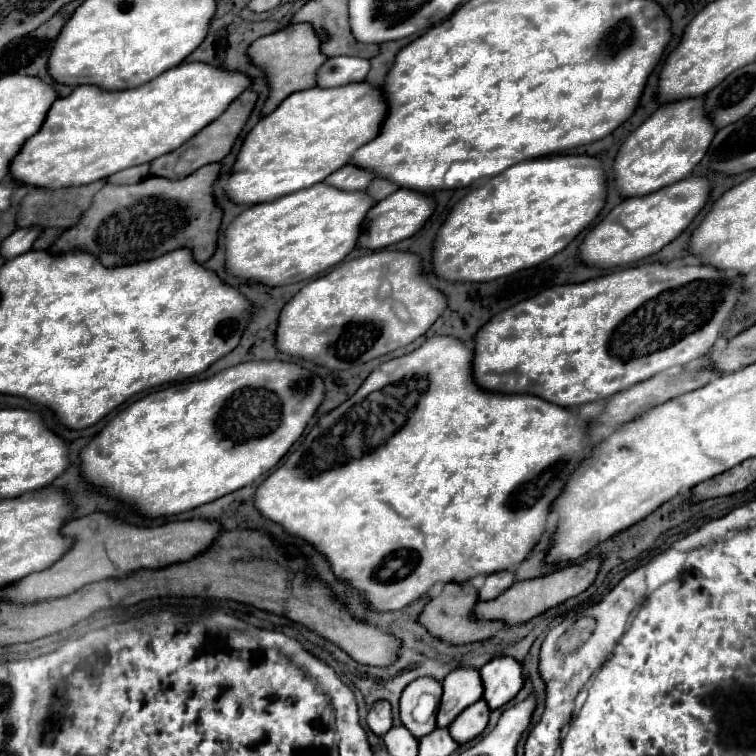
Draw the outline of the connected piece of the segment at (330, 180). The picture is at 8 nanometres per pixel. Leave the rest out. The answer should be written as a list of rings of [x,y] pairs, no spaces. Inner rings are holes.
[[[346,164],[340,170],[332,172],[326,178],[326,184],[338,184],[338,188],[362,188],[364,190],[372,182],[372,178],[374,178],[372,172]]]

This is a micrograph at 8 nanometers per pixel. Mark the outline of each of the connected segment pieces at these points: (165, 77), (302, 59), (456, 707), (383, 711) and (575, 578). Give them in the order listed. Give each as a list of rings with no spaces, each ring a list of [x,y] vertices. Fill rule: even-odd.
[[[202,62],[180,64],[138,88],[122,92],[106,92],[96,86],[78,86],[72,90],[70,96],[58,98],[50,106],[42,128],[34,136],[30,136],[12,158],[10,178],[18,180],[18,184],[28,184],[36,188],[70,188],[108,178],[130,166],[152,162],[154,158],[168,154],[174,148],[180,148],[206,124],[216,120],[228,108],[228,104],[248,86],[248,76]]]
[[[290,24],[280,32],[268,34],[258,38],[248,48],[248,58],[254,66],[264,70],[266,84],[268,84],[268,98],[262,106],[262,116],[270,114],[284,98],[288,98],[292,92],[308,90],[316,86],[316,70],[326,62],[326,56],[320,52],[320,38],[316,36],[314,28],[310,24]]]
[[[460,668],[450,672],[442,682],[442,688],[444,694],[438,706],[438,728],[448,728],[454,722],[454,718],[464,708],[478,702],[484,692],[480,674],[472,668]]]
[[[386,700],[376,702],[370,712],[368,712],[368,728],[376,734],[376,736],[384,736],[390,728],[392,728],[392,712],[390,712],[390,704]]]
[[[592,558],[592,560],[586,560],[582,564],[552,572],[552,574],[542,576],[542,578],[516,582],[506,592],[502,592],[496,600],[478,602],[474,606],[474,618],[478,618],[478,620],[502,620],[506,626],[526,624],[528,620],[546,612],[546,608],[554,608],[554,606],[566,602],[568,598],[574,598],[580,592],[584,592],[594,582],[594,578],[598,574],[598,566],[600,566],[600,558]]]

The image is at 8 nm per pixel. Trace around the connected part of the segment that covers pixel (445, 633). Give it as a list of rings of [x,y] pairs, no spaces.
[[[466,582],[466,584],[446,584],[440,592],[440,596],[432,598],[426,608],[422,610],[422,614],[418,616],[418,624],[422,624],[432,636],[440,638],[442,642],[454,644],[454,646],[462,646],[462,644],[470,644],[470,642],[480,642],[480,640],[488,640],[492,638],[500,628],[504,628],[502,622],[478,622],[474,620],[468,612],[472,610],[472,606],[478,600],[478,592],[476,588]]]

